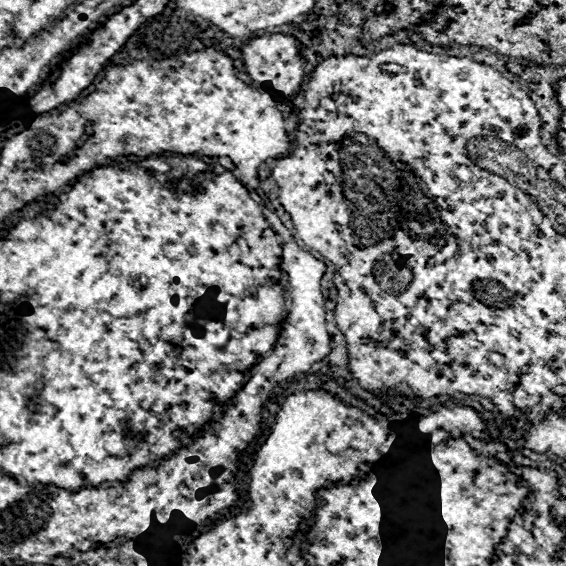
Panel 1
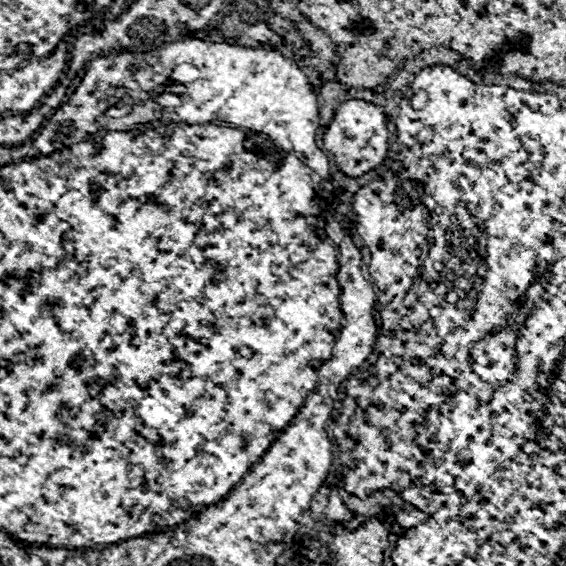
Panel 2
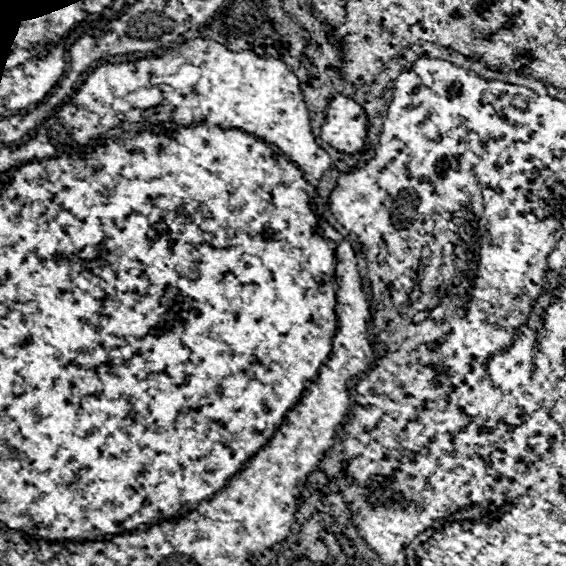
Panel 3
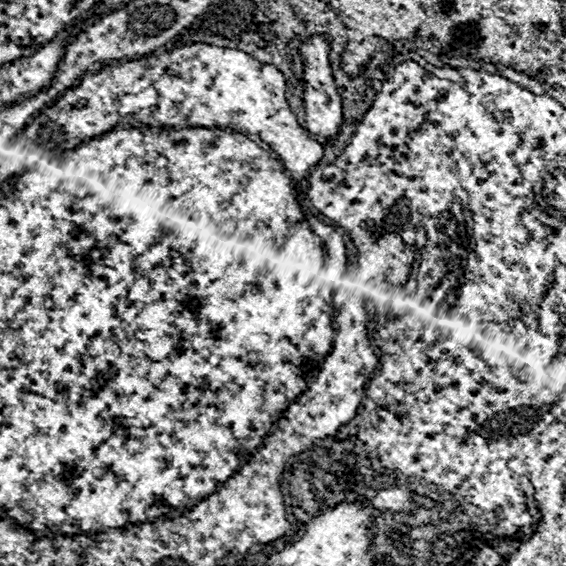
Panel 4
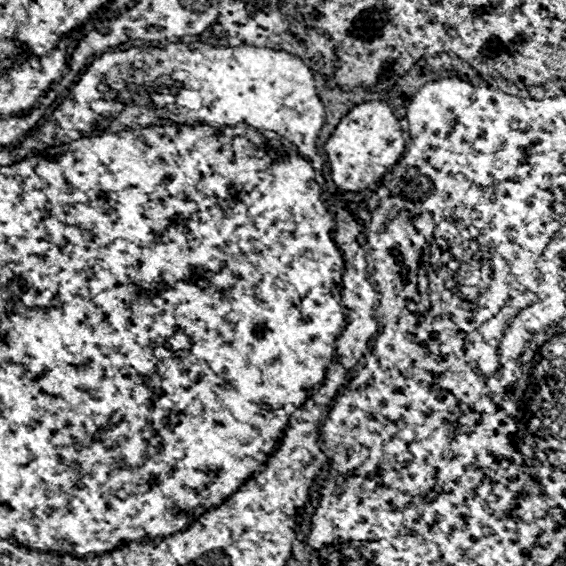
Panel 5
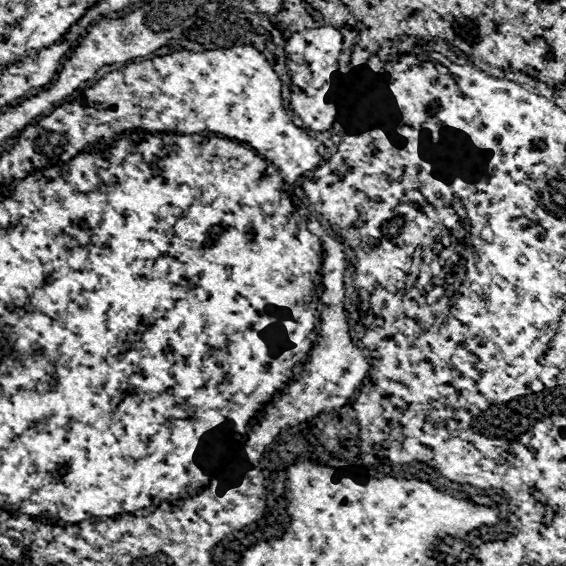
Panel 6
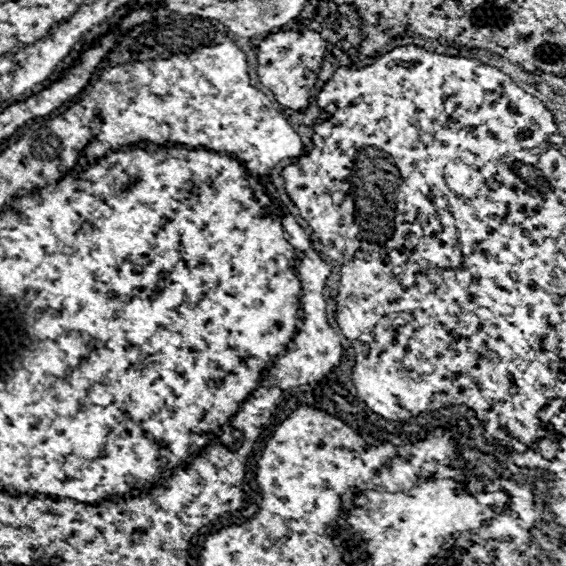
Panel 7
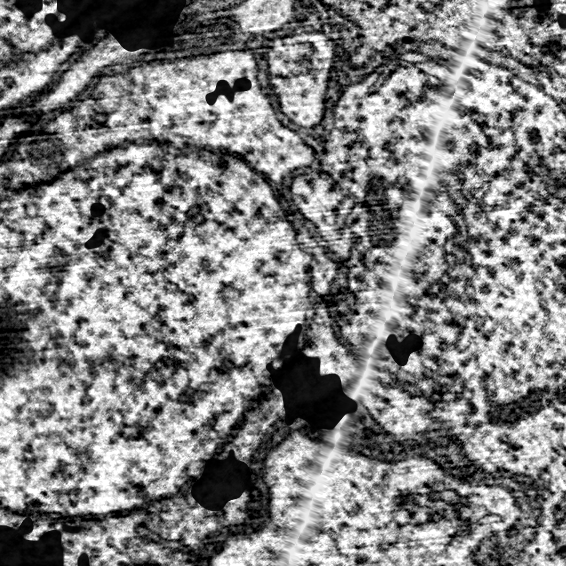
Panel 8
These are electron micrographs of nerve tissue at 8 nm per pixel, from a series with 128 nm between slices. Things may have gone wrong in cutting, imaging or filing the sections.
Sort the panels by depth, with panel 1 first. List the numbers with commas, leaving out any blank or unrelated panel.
1, 7, 8, 6, 4, 3, 2, 5

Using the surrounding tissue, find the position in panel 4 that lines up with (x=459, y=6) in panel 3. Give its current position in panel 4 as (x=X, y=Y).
(x=454, y=4)

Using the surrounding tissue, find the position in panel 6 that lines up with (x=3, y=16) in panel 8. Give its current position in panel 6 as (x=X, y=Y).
(x=5, y=10)

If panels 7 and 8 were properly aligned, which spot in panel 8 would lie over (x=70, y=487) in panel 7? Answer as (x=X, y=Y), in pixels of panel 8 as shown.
(x=68, y=493)

